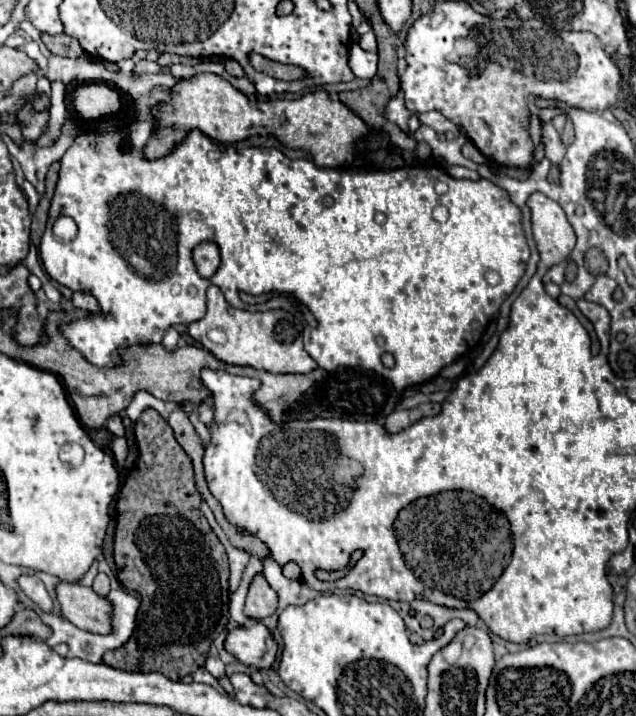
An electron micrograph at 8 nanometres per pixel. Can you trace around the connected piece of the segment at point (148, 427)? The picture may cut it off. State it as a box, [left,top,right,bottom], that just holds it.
[102,409,230,681]

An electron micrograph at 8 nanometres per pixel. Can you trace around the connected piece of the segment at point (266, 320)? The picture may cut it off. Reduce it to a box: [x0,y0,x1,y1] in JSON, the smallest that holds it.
[188,287,316,373]

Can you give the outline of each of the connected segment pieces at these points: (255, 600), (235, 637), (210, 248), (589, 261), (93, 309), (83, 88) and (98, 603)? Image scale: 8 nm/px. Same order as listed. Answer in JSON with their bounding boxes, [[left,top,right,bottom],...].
[[244,575,278,619],[224,621,278,669],[194,243,220,277],[584,249,608,275],[72,291,100,313],[72,83,124,121],[56,581,110,633]]

